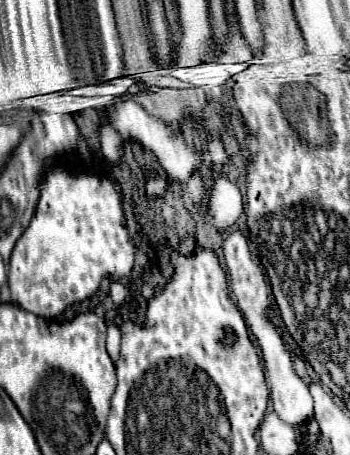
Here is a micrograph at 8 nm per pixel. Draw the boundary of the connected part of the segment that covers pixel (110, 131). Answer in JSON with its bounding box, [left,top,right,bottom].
[100,125,124,165]

